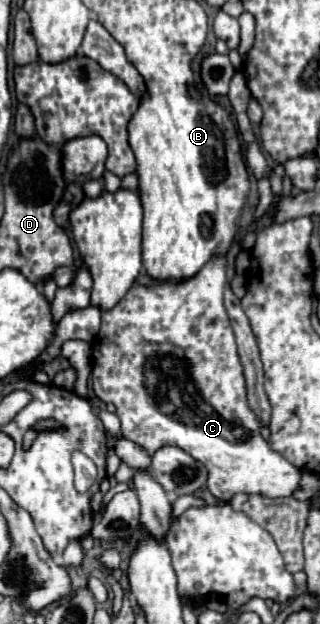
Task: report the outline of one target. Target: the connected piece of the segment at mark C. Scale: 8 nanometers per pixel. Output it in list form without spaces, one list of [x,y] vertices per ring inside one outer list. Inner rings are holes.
[[[214,256],[196,276],[186,278],[182,282],[162,282],[162,284],[154,284],[152,288],[134,284],[128,290],[128,294],[122,298],[122,302],[118,302],[118,306],[114,306],[112,310],[106,310],[102,314],[102,328],[94,340],[96,344],[92,344],[92,388],[94,388],[94,394],[102,402],[112,402],[116,406],[116,416],[120,418],[124,436],[128,440],[140,444],[148,454],[154,454],[162,446],[178,446],[178,448],[186,450],[192,458],[200,460],[208,468],[208,490],[216,498],[228,502],[238,492],[262,494],[268,498],[292,496],[292,492],[298,488],[300,470],[296,466],[292,466],[290,462],[286,462],[278,452],[268,448],[266,440],[260,434],[260,424],[254,418],[254,412],[246,406],[246,384],[242,378],[242,364],[238,362],[234,332],[230,328],[230,320],[226,316],[226,310],[224,310],[224,290],[226,290],[226,282],[228,282],[226,270],[228,270],[226,256]]]

